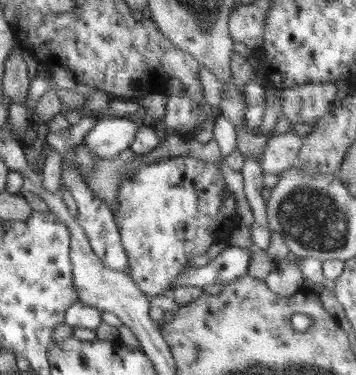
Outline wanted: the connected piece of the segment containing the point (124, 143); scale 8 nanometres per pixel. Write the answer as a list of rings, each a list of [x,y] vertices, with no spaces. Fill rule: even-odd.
[[[105,114],[83,137],[82,144],[100,159],[117,159],[120,152],[130,148],[139,124],[129,118]]]

